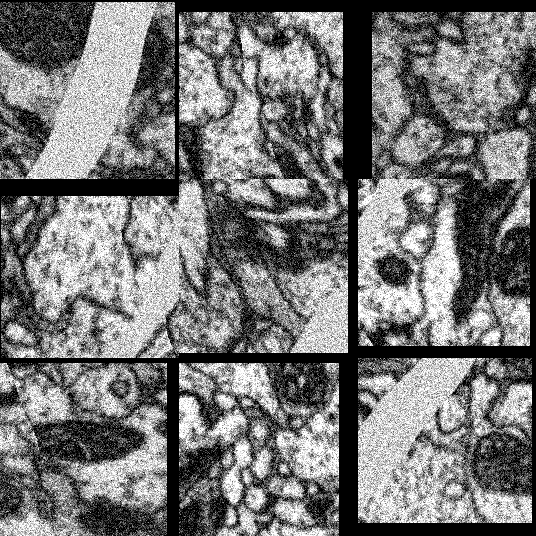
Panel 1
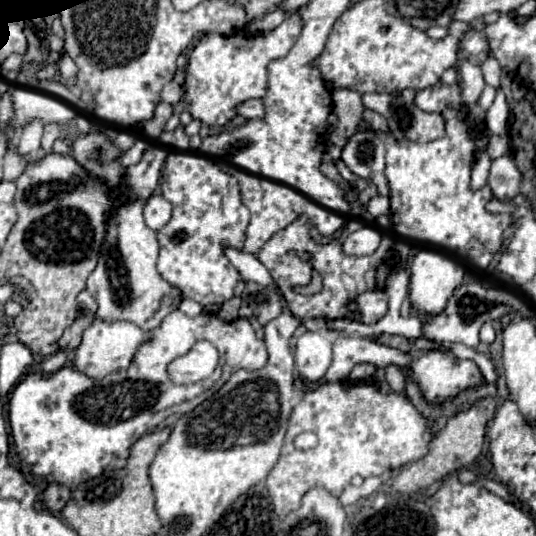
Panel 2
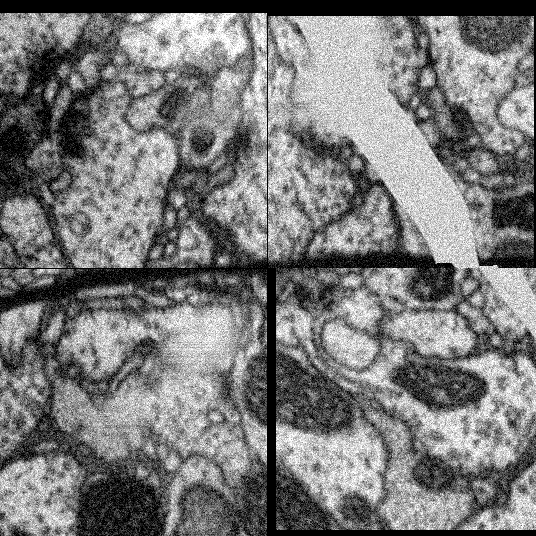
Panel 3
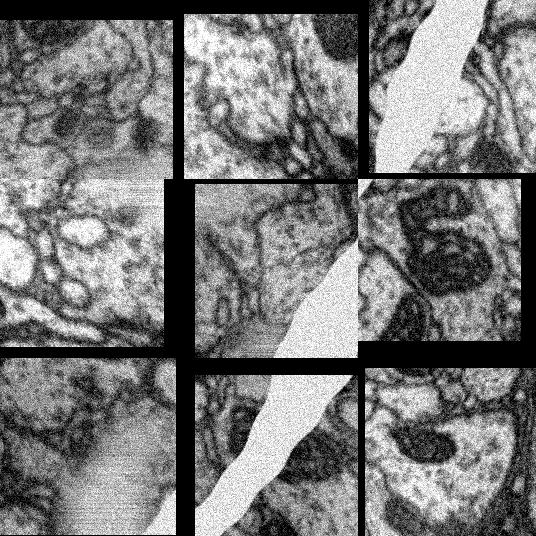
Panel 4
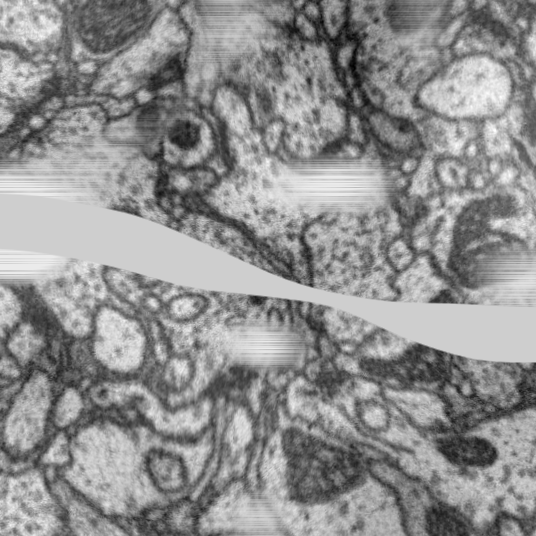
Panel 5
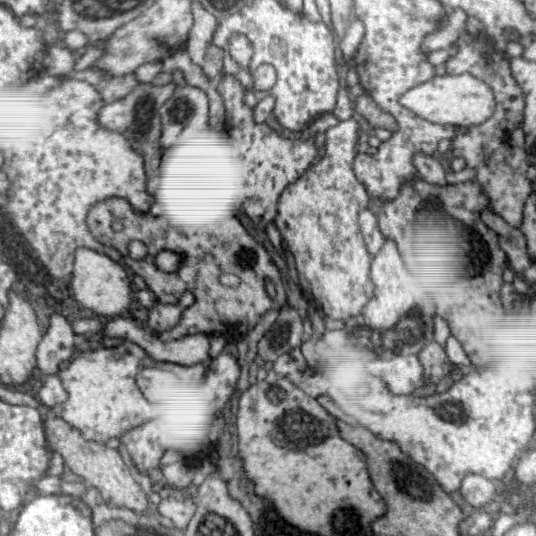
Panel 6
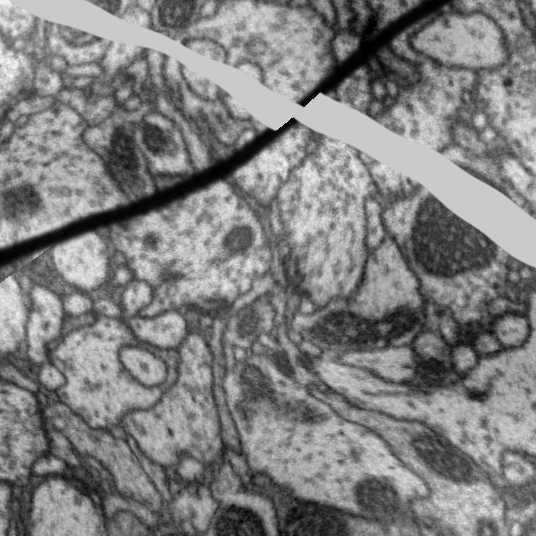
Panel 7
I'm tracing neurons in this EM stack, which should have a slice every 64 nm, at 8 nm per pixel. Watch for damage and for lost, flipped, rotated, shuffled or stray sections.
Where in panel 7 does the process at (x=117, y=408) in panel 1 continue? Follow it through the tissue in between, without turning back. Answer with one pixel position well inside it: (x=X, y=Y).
(x=393, y=364)

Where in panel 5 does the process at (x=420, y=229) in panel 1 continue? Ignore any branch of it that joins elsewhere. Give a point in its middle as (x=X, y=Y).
(x=400, y=252)

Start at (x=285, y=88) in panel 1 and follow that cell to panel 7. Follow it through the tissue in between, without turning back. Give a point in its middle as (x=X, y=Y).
(x=289, y=42)

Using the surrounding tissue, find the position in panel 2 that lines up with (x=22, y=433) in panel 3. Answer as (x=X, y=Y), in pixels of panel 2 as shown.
(x=506, y=472)

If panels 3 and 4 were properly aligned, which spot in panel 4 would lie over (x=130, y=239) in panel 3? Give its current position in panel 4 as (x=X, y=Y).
(x=15, y=205)

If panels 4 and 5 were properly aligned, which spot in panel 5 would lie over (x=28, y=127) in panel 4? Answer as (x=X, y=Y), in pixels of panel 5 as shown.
(x=106, y=129)

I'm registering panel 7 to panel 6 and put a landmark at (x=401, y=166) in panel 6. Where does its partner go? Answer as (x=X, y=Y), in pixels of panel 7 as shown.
(x=425, y=124)

